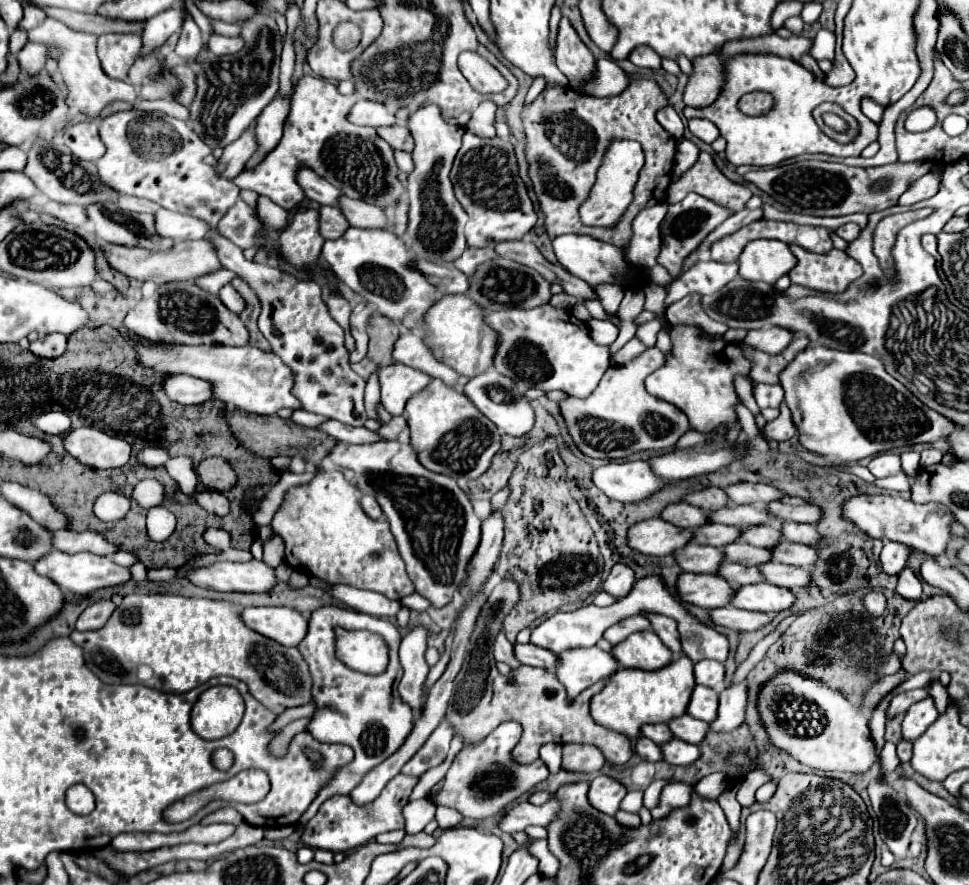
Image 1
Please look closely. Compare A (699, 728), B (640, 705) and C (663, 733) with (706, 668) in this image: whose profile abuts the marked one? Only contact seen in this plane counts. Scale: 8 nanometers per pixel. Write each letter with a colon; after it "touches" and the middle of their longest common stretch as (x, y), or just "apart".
A: apart
B: touches (693, 674)
C: apart

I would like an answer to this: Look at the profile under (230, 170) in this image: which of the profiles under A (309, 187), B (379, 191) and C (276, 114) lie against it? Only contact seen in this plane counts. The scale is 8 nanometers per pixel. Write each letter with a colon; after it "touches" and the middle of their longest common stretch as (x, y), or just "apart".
A: apart
B: touches (239, 173)
C: touches (255, 147)

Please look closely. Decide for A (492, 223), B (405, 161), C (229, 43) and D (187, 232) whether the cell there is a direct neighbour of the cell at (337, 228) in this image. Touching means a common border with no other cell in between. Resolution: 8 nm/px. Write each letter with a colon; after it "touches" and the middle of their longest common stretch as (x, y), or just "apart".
A: apart
B: apart
C: apart
D: apart

